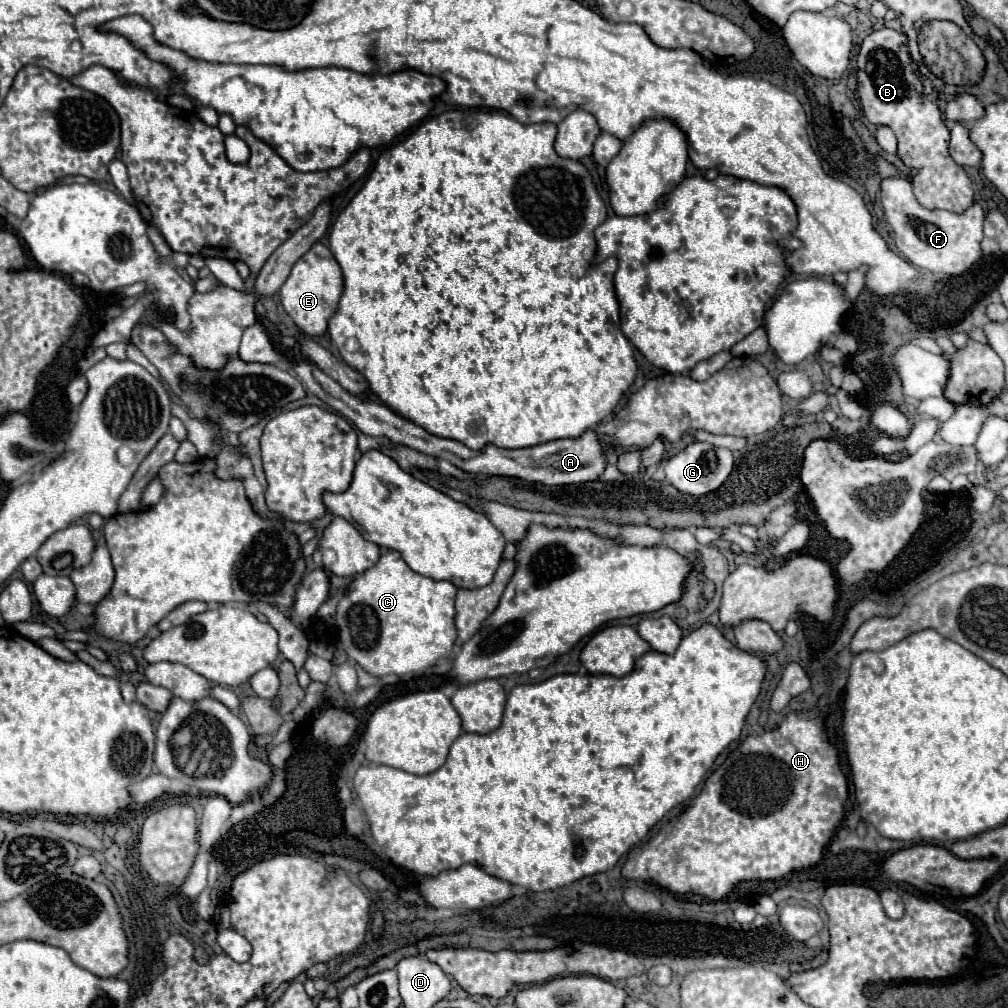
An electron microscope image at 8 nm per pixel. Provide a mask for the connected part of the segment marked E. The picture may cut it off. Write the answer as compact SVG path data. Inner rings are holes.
M315 243L291 269L289 279L281 285L279 295L283 309L293 319L293 323L307 335L323 335L327 331L329 319L335 315L339 299L343 293L343 273L323 243Z

